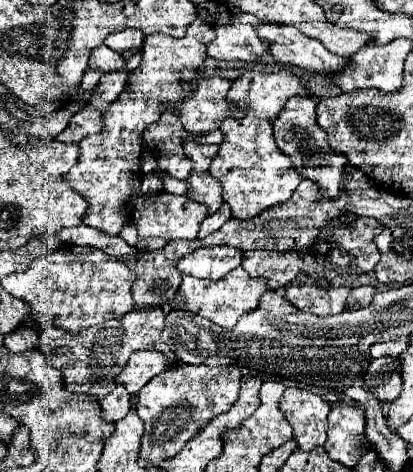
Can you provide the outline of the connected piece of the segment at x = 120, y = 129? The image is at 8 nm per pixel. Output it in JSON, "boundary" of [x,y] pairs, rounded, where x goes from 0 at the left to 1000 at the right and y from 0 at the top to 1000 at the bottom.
{"boundary":[[[475,34],[446,81],[416,81],[407,72],[368,72],[349,85],[344,131],[329,153],[310,165],[315,182],[281,208],[281,216],[252,237],[252,275],[232,288],[213,288],[194,301],[194,339],[165,364],[165,386],[203,419],[213,419],[213,445],[203,453],[203,475],[237,483],[262,496],[291,496],[295,475],[315,462],[344,369],[339,369],[339,326],[344,305],[334,284],[354,275],[368,258],[387,250],[387,229],[407,216],[431,216],[441,208],[436,169],[475,174],[475,148],[489,144],[499,123],[499,93],[523,81],[513,51]]]}

